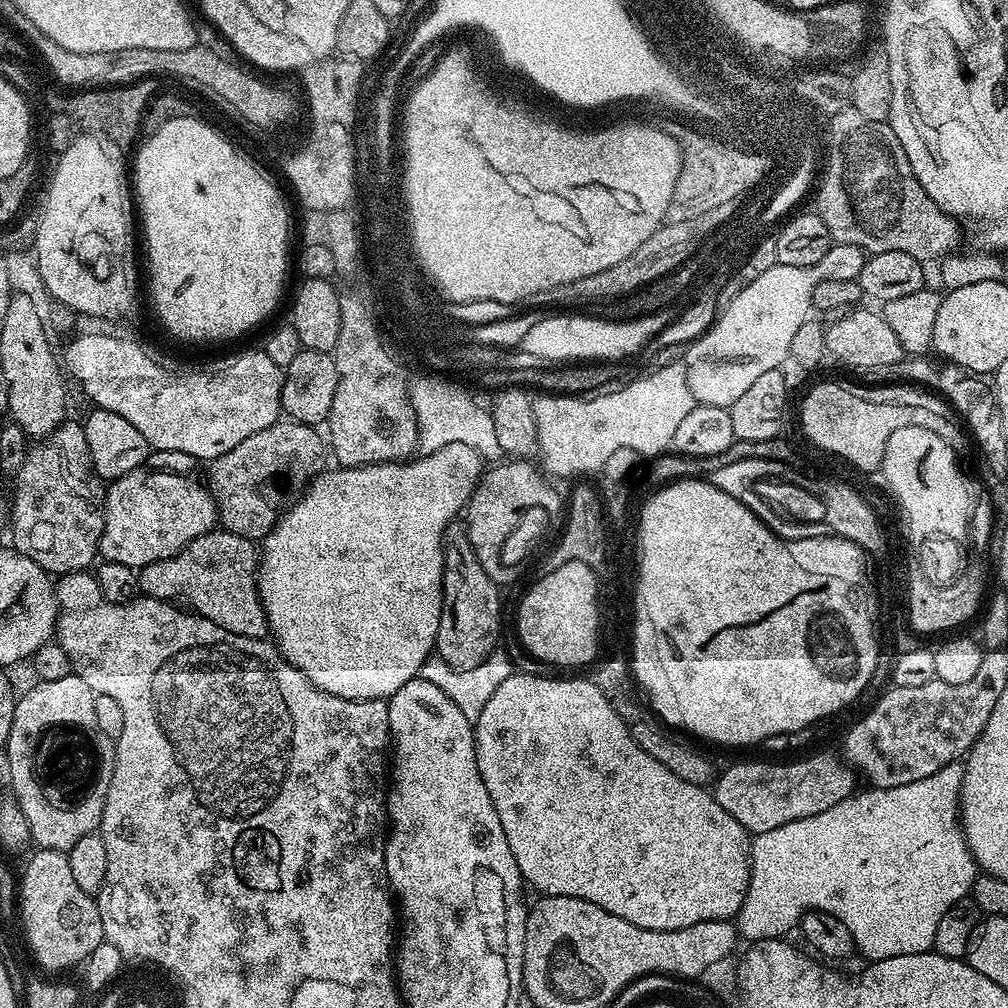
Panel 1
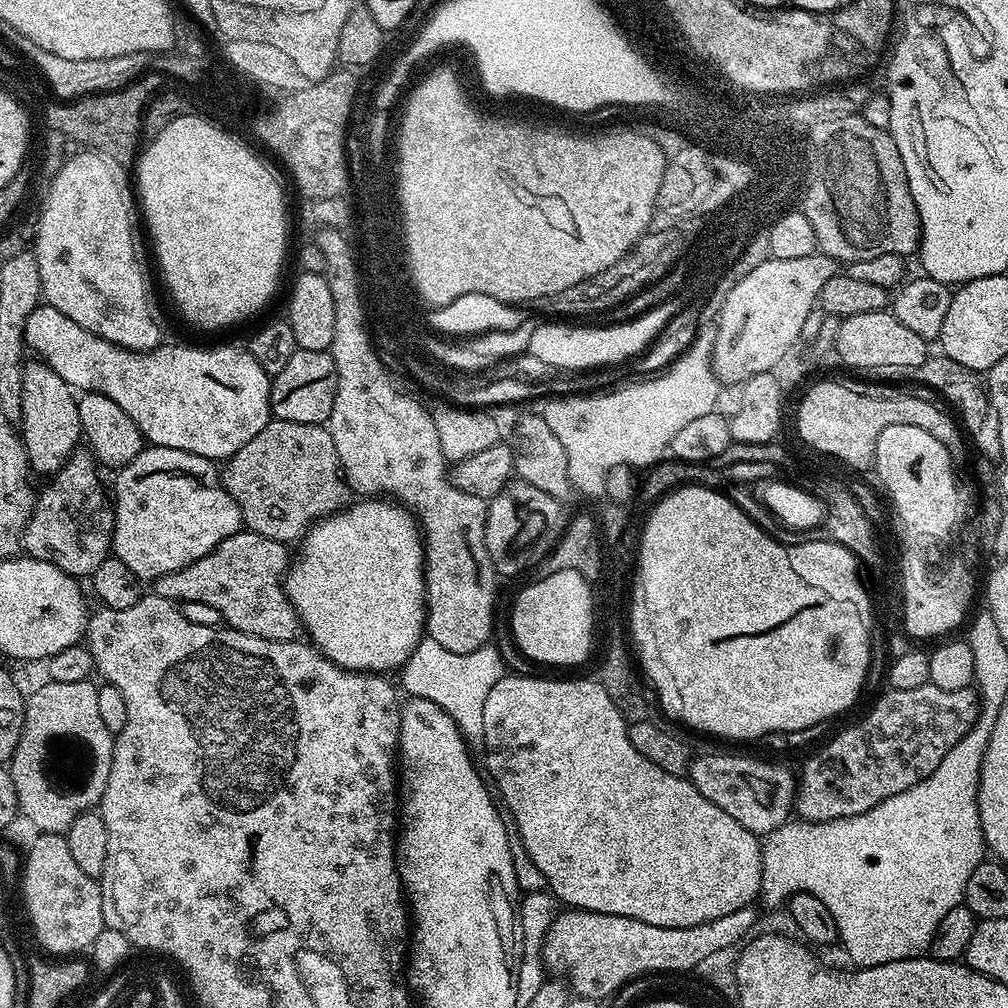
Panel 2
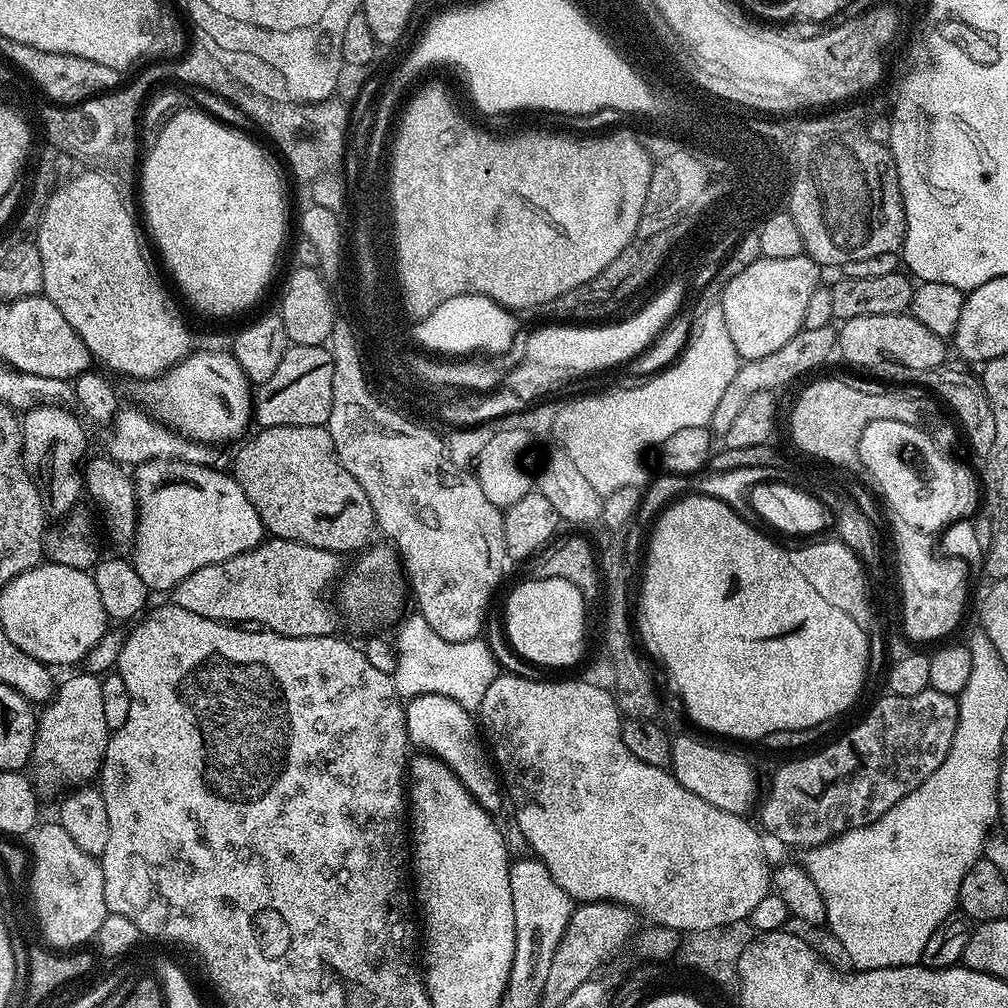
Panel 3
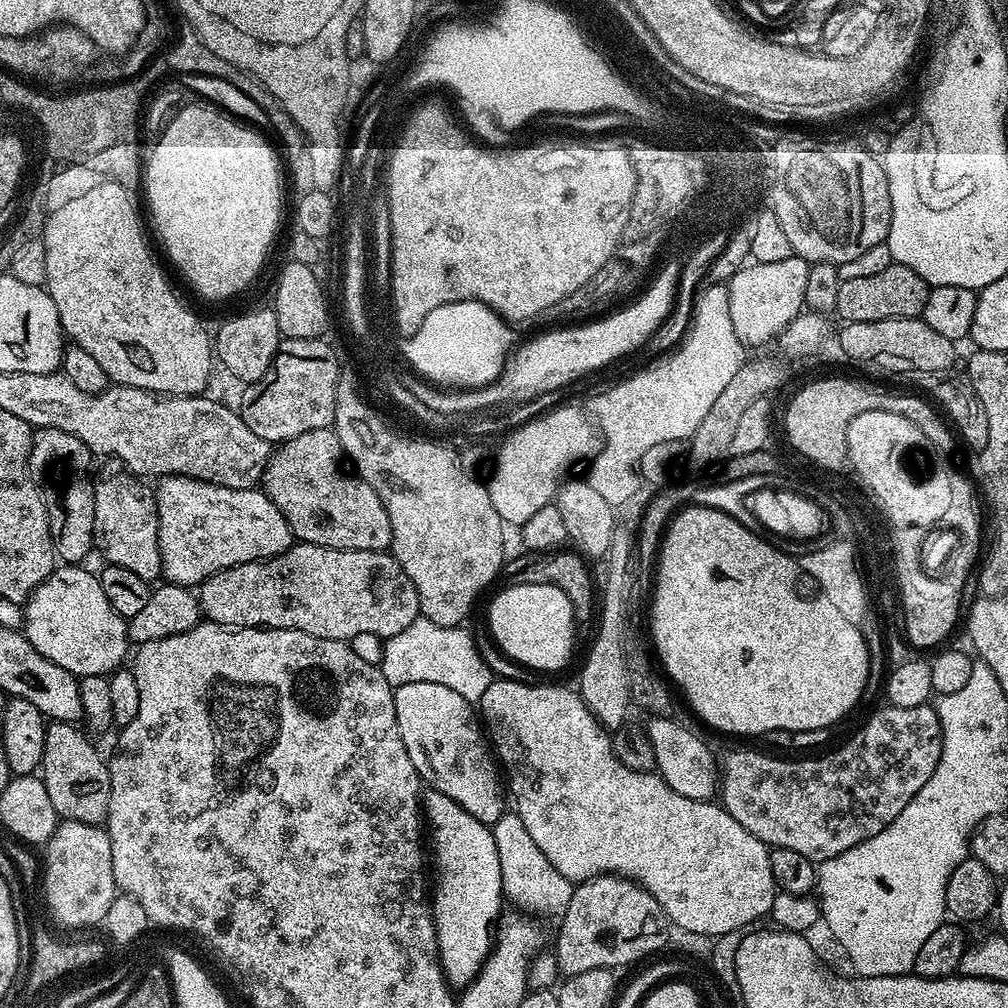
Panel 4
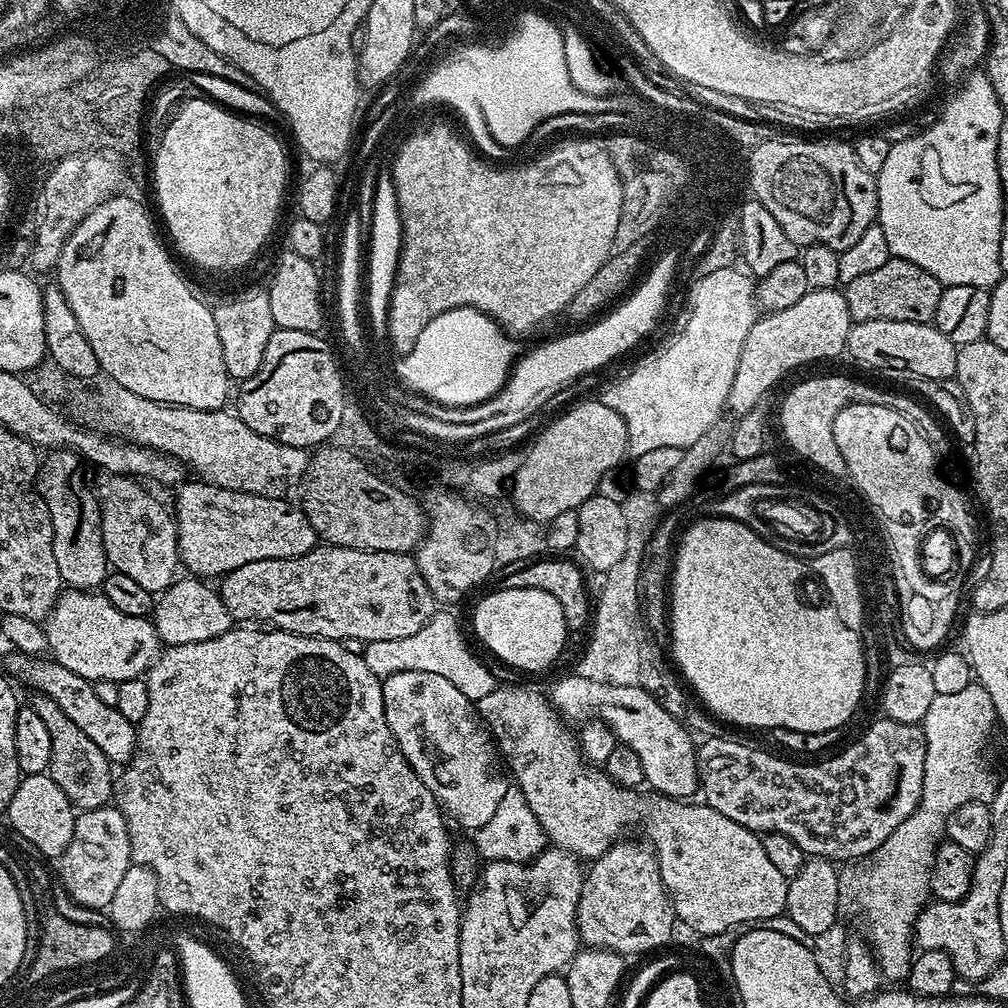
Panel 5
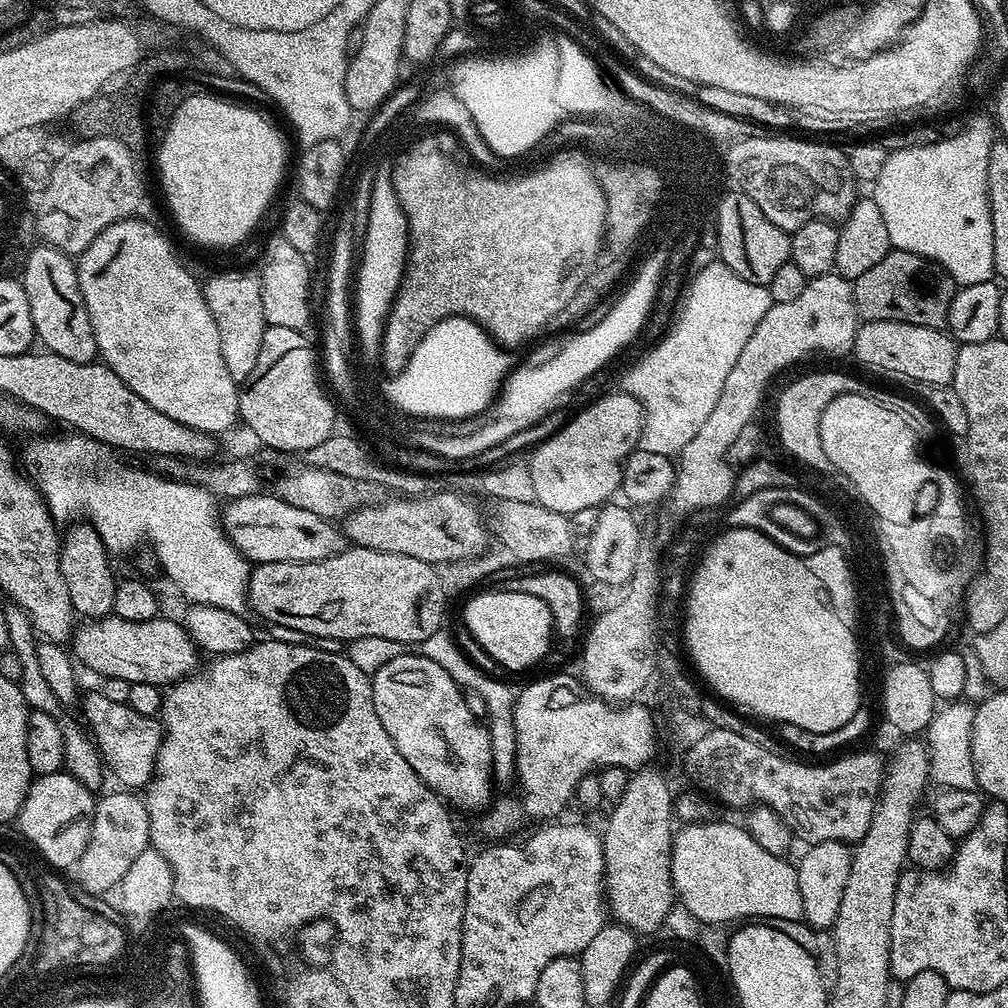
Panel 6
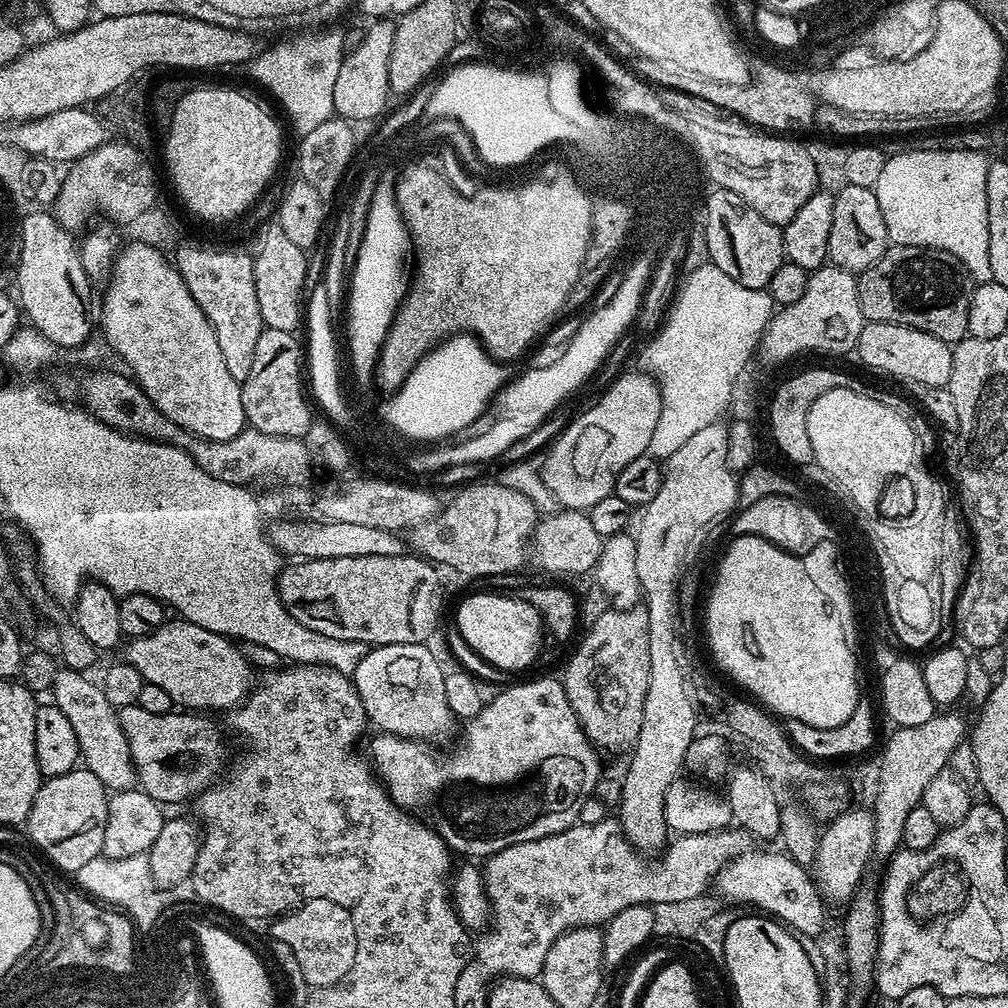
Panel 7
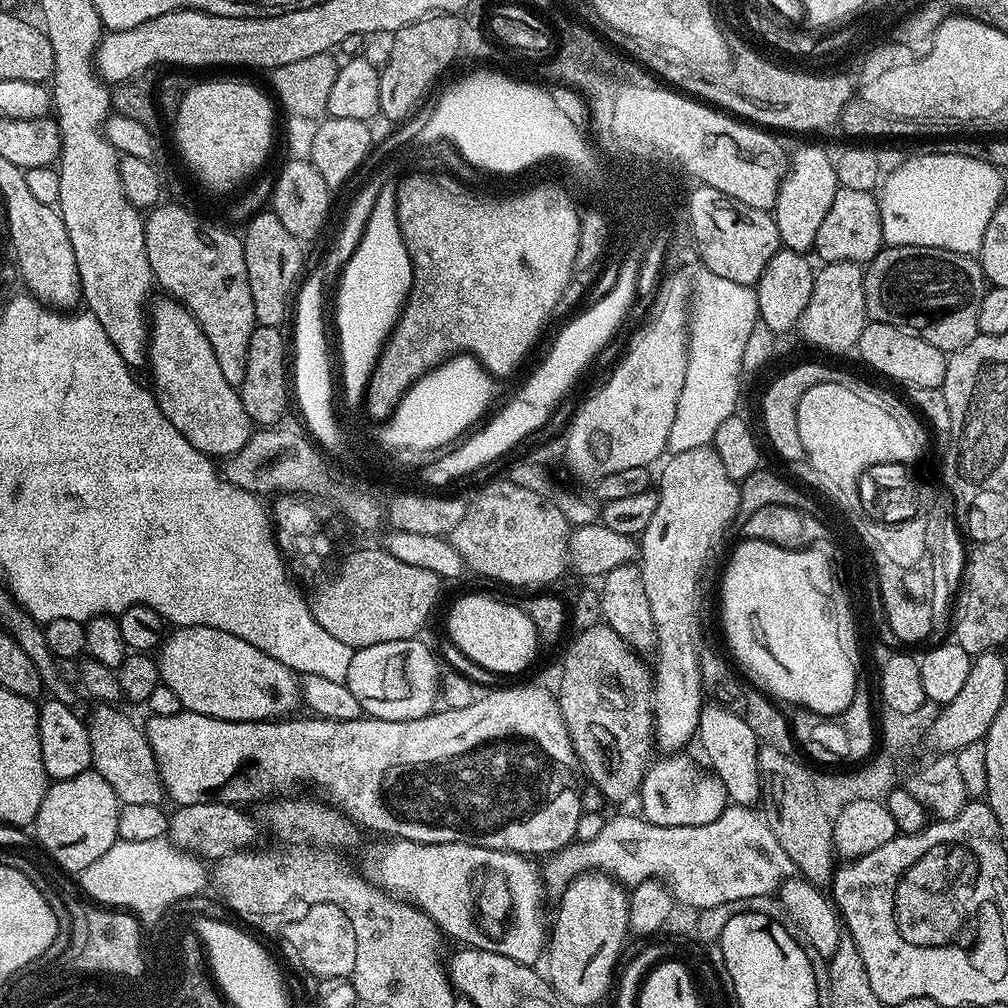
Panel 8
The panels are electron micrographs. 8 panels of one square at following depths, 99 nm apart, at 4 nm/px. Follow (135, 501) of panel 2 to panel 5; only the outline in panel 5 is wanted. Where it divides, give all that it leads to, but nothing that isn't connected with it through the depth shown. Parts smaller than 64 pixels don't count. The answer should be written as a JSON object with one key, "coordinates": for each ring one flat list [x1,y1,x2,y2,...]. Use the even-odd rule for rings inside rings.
{"coordinates":[[184,482,176,493,174,517,177,526,177,550,180,564,193,577,223,578,228,573,238,570,238,566,246,566,246,562,262,562,278,558,298,558,317,547,318,537,314,526,306,518,303,507,287,504,288,500,274,497,256,497,252,493,239,493,238,490,220,489,218,486,203,482]]}

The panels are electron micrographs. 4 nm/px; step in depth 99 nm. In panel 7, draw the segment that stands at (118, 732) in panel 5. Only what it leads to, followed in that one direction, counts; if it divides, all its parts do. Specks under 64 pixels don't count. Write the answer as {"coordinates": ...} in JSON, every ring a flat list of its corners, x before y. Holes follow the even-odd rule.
{"coordinates":[[131,704,119,709,122,734,128,743,132,755,132,764,136,768,138,787,141,792,150,794,161,806,180,804,183,800,191,801,194,794,199,794,217,779,220,772,220,758,223,742,220,741,220,732,207,720,207,715,193,714,188,710,173,710,166,714,149,714,142,710,142,706]]}

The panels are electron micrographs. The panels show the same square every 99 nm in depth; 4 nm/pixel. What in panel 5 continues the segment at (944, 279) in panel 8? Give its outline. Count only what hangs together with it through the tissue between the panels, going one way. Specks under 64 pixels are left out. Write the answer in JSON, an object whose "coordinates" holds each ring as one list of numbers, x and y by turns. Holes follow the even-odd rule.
{"coordinates":[[892,256,878,270,862,274,854,278,854,282,843,285,842,291,853,322,885,320,930,324,936,319,938,298,942,298,944,289,945,285,940,284,934,274,926,274,922,266]]}

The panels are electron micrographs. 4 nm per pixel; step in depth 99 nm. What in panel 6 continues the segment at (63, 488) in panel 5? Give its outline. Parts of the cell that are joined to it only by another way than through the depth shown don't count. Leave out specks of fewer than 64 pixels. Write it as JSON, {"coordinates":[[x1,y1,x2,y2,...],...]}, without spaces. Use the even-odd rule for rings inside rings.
{"coordinates":[[76,522,69,528,72,529,68,533,65,531,62,536,60,565,66,590,70,590,72,608,76,611,77,617,85,621,100,620,103,616,112,615,118,576,112,573,112,564,108,561,108,547,104,545,91,523]]}

